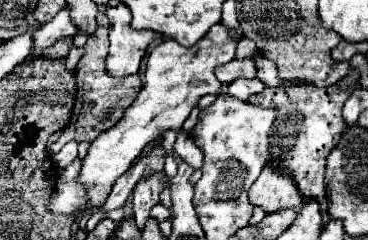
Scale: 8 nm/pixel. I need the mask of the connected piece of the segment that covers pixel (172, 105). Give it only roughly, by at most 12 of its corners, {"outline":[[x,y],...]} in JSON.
{"outline":[[218,22],[194,48],[166,38],[116,126],[90,144],[78,182],[100,208],[162,130],[180,128],[214,68],[236,58]]}

